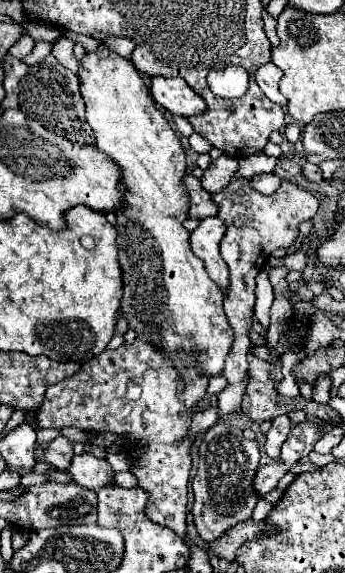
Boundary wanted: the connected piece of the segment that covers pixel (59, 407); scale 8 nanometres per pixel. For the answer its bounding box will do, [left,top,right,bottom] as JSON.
[37,339,209,537]

